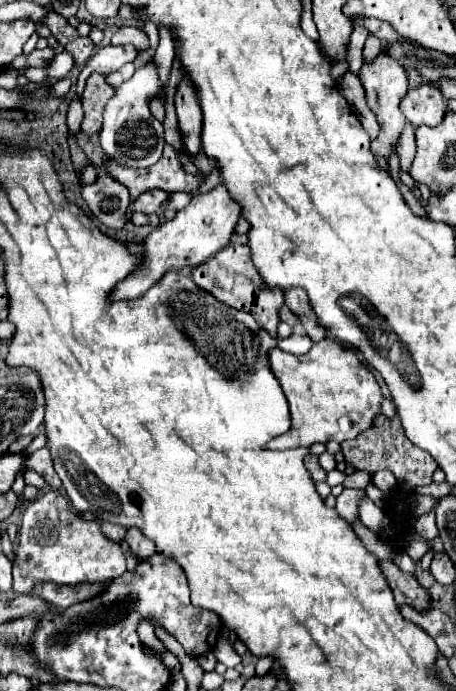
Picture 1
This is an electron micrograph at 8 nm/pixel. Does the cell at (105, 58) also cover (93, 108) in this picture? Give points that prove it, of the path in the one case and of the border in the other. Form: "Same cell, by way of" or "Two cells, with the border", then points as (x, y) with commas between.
Two cells, with the border (81, 97), (82, 93), (84, 93), (84, 89), (86, 88), (86, 81), (92, 73), (98, 72), (101, 74), (107, 74)

